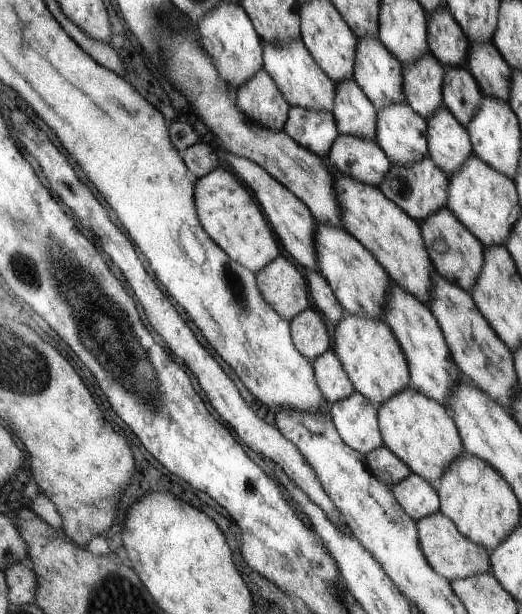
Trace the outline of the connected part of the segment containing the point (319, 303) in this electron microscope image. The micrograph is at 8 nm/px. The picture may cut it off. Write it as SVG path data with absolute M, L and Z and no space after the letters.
M306 270L309 279L310 295L313 296L313 305L326 315L333 326L342 321L346 316L345 308L335 295L328 280L321 273Z

